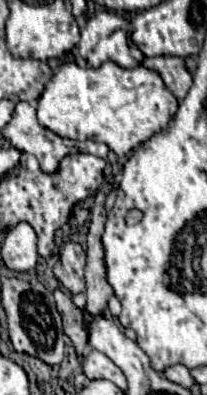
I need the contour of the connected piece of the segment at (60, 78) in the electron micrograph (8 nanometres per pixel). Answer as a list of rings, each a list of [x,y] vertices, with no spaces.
[[[105,61],[95,69],[67,62],[45,83],[43,93],[37,99],[37,119],[45,129],[51,129],[59,137],[101,141],[107,143],[115,155],[123,157],[151,135],[159,133],[175,115],[177,105],[177,99],[167,91],[161,77],[143,65],[123,69],[113,61]]]

